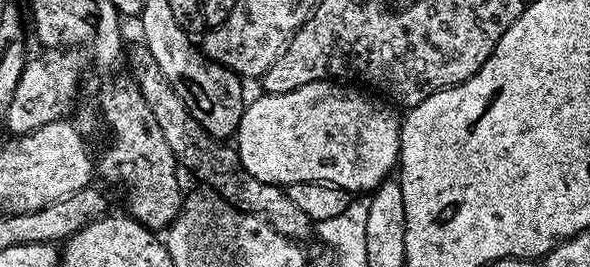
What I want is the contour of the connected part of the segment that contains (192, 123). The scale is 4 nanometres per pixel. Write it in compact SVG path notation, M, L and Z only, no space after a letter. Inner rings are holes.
M138 45L131 59L141 73L138 89L147 100L147 107L155 117L155 123L158 124L163 139L167 141L172 154L184 170L186 168L193 173L198 182L211 186L237 210L257 215L289 240L303 243L303 240L312 238L315 231L314 222L292 202L288 190L282 186L263 183L262 180L255 178L241 166L241 157L232 144L213 137L202 127L202 124L187 111L186 104L179 98L179 95L176 95L175 89L167 83L166 77L159 71L158 64L155 63L149 49Z

